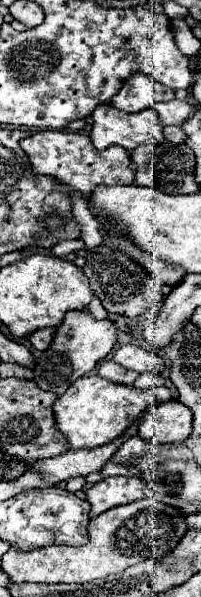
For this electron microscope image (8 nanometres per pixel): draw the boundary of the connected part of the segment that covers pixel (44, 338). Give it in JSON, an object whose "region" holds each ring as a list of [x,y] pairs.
{"region":[[[38,329],[38,331],[34,331],[34,333],[28,335],[28,341],[32,343],[34,349],[44,351],[44,349],[50,345],[52,335],[54,335],[54,329]]]}

